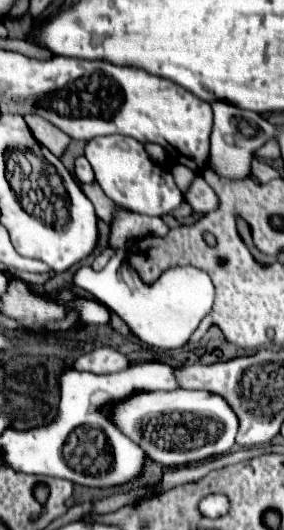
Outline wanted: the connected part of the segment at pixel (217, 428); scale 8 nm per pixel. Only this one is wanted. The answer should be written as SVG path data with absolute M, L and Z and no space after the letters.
M189 389L135 393L115 403L109 419L139 447L143 447L155 463L165 467L179 467L229 453L239 429L235 411L229 409L229 403L221 395Z

